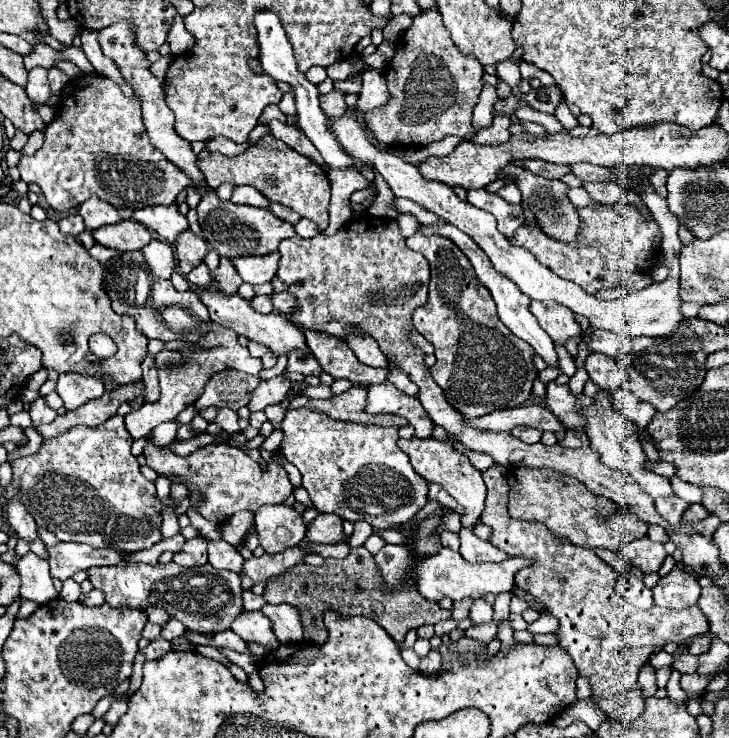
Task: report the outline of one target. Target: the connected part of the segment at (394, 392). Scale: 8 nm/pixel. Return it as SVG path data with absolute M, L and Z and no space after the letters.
M374 384L374 386L364 386L366 388L366 412L372 416L378 414L398 414L404 416L410 426L414 426L418 438L428 438L432 436L434 422L430 420L428 412L422 408L418 398L412 398L398 390L394 384Z

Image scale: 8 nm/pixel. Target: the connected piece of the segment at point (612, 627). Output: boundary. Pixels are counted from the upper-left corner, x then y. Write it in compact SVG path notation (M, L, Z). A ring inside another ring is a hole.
M494 464L484 472L484 482L488 486L486 508L482 512L482 522L492 528L490 542L504 550L508 556L524 556L534 560L534 566L524 568L516 576L516 586L538 602L534 608L538 614L550 614L558 618L558 644L570 654L580 676L584 676L592 688L592 700L598 708L606 712L620 714L620 700L608 696L628 696L628 716L630 722L644 712L644 698L638 686L638 672L658 652L664 642L672 640L676 644L702 636L710 630L702 610L690 606L684 610L668 610L662 606L652 606L650 610L640 610L628 604L616 592L618 574L582 546L574 546L566 538L558 538L540 522L516 522L510 520L506 512L506 484L508 468Z

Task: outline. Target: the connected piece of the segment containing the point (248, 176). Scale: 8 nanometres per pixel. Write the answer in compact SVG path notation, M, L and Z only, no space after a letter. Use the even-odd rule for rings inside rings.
M264 136L260 142L250 146L244 154L228 158L218 152L204 160L198 160L198 168L204 174L208 186L216 190L222 182L232 182L234 186L254 186L270 202L280 202L302 218L312 220L320 230L328 226L328 204L330 204L330 182L318 164L298 154L290 146L282 144L274 136Z

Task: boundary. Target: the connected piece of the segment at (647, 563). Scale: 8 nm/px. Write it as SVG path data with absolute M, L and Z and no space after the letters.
M644 536L644 540L634 540L634 544L628 544L624 548L624 552L628 554L632 566L640 568L642 574L658 572L664 558L666 558L664 544L652 542L648 536Z

